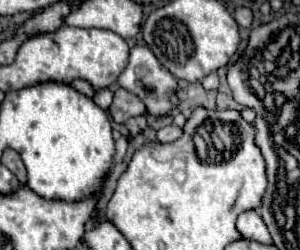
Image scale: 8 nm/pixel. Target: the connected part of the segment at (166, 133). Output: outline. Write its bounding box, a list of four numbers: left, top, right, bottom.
[157,125,183,143]

